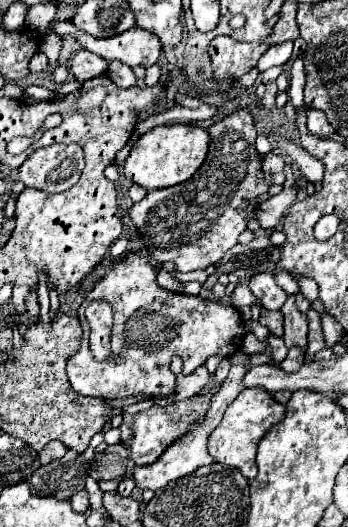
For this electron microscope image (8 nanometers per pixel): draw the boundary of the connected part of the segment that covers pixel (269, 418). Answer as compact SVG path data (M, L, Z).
M244 389L226 409L222 423L212 431L212 435L208 437L208 451L212 455L214 461L224 463L228 467L236 467L242 471L242 475L252 481L258 473L256 467L256 449L260 439L276 425L284 419L286 407L280 405L272 393L268 393L266 389Z

